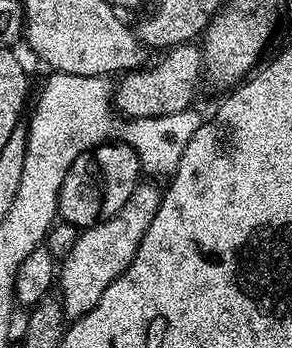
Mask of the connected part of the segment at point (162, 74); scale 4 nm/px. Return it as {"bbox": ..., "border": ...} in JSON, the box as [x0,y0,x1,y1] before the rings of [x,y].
{"bbox":[112,42,204,119],"border":[[[193,42],[183,43],[181,47],[171,47],[159,63],[127,71],[117,80],[112,95],[117,106],[122,107],[131,119],[171,115],[191,110],[194,98],[198,95],[198,82],[204,79],[201,50]]]}

